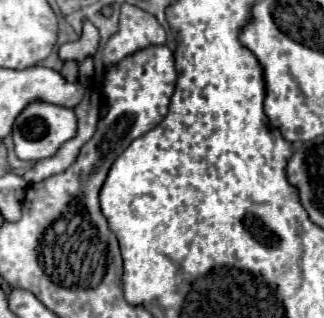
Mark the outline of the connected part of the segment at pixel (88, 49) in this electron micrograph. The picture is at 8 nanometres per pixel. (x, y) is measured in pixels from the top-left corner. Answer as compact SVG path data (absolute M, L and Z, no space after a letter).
M83 20L83 34L81 34L81 38L77 42L63 44L63 52L67 52L65 60L73 60L73 58L79 56L79 62L81 62L87 54L95 54L97 44L99 44L97 28L89 20Z

